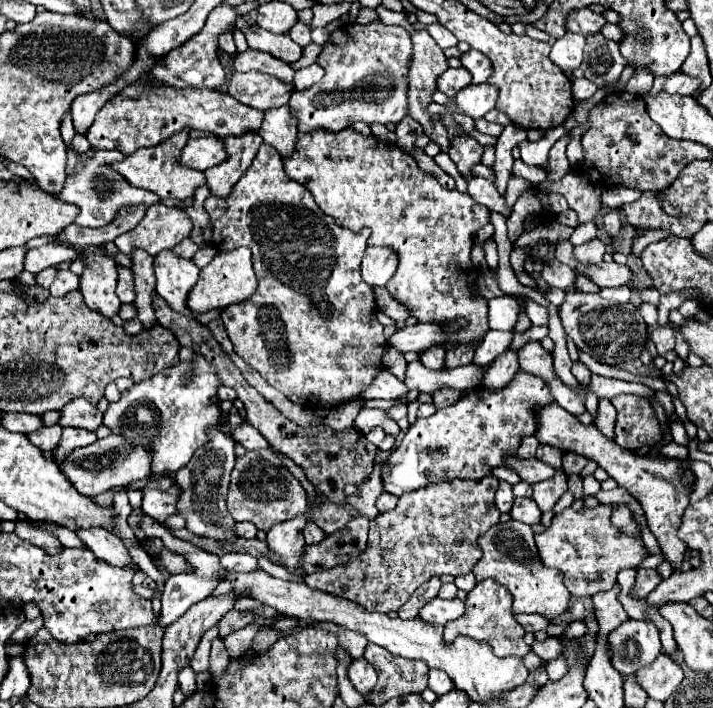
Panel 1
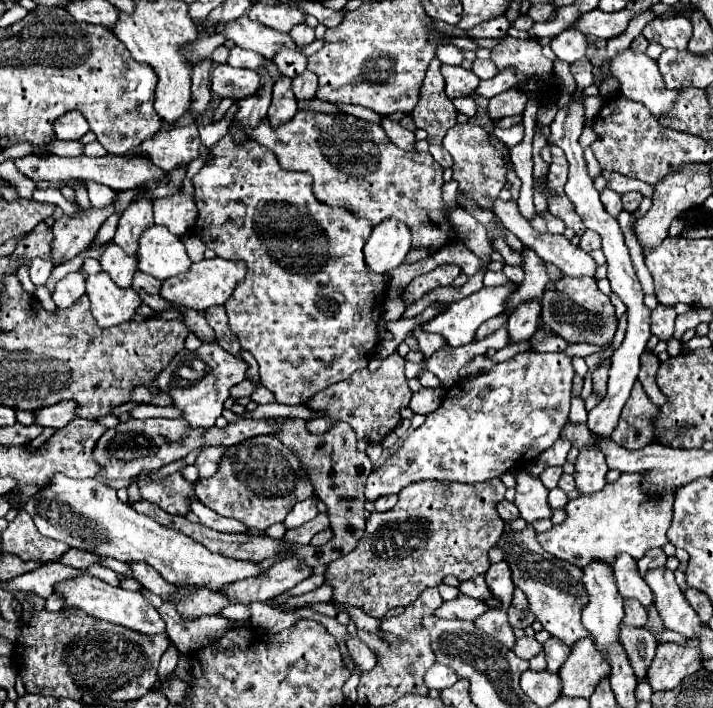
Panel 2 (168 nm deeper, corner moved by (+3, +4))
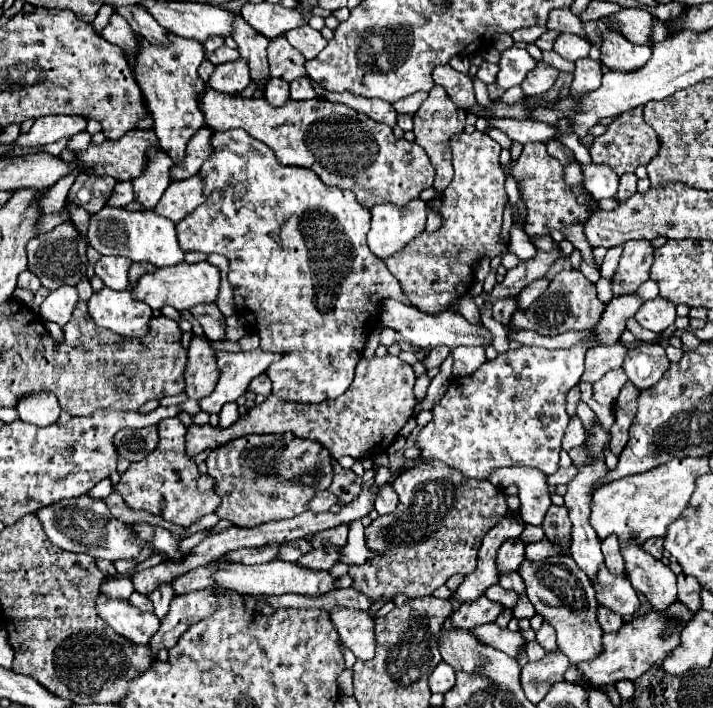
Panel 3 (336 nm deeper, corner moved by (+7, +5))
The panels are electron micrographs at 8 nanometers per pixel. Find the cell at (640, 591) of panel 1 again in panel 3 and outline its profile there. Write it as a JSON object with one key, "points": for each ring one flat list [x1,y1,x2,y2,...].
{"points":[[650,538,650,540,646,540,644,542,644,550,660,560,662,552,664,552,664,538]]}

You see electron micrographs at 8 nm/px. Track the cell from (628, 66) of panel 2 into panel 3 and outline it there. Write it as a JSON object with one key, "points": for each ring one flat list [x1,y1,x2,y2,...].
{"points":[[610,28,602,32,600,50,602,50,600,60,604,62,604,66,608,66,610,70,620,70,620,72,638,70,642,64,646,64,646,60,652,54,648,46,630,44,626,36,622,36,620,32,610,32]]}

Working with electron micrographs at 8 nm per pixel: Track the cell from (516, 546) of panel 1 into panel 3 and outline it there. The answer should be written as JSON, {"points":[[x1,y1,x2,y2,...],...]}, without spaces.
{"points":[[570,554,552,556,546,562,524,560,520,566,520,576,526,582,528,600,534,604,536,612,544,616,558,634,558,648,570,658,570,664,580,664,594,660,602,654,602,628,596,620,598,602,594,598,594,588,590,578,576,566]]}

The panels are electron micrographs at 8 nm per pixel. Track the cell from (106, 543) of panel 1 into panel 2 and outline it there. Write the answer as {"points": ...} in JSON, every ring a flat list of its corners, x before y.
{"points":[[138,561,138,563,134,563,134,565,128,565,128,567,132,569,134,579,142,583,142,587,150,589,152,593,156,593,156,595,160,595,164,601,168,601,168,597,170,597,170,593,174,591,174,587,172,587,170,583,166,583,166,581,160,577,160,573,156,573,150,565,146,565,146,563,142,563,142,561]]}

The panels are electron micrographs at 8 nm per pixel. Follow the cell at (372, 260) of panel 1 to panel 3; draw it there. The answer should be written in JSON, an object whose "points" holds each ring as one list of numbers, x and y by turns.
{"points":[[420,198,406,204,406,208,382,204,374,206,370,212,372,224,368,232,368,246,378,258,392,256,424,232,426,226,426,202]]}

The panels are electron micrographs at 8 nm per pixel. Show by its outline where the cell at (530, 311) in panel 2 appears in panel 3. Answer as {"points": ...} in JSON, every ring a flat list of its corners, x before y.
{"points":[[540,278,540,280,534,280,532,284,528,284,528,286,520,292,520,296,518,296,520,308,522,308,522,310,528,308,528,306,530,306,530,304,548,288,548,284,550,284,548,278]]}

